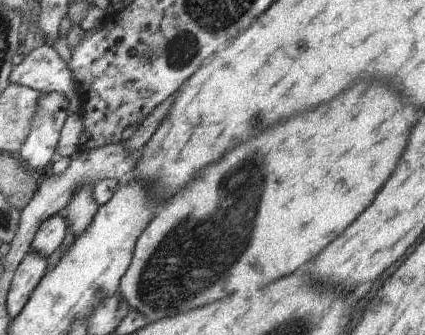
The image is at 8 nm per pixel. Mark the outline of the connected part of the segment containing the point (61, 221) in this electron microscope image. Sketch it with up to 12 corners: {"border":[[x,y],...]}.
{"border":[[62,214],[46,220],[29,252],[48,259],[64,242]]}

